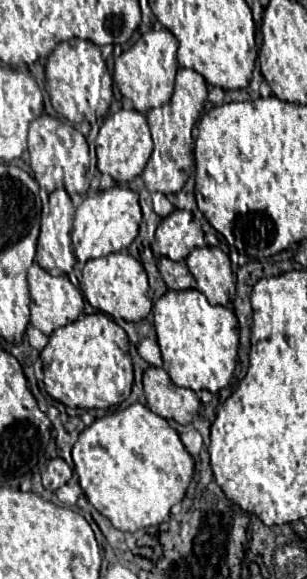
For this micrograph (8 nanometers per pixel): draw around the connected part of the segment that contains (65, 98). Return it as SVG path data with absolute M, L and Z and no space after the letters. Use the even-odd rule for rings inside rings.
M69 39L55 47L45 65L47 75L47 94L59 115L69 119L71 123L81 123L85 119L97 121L107 115L113 91L111 91L111 75L107 73L107 65L101 57L101 51L95 43L83 39Z

